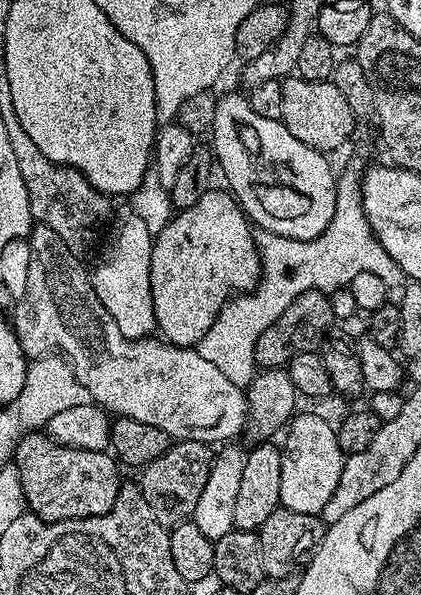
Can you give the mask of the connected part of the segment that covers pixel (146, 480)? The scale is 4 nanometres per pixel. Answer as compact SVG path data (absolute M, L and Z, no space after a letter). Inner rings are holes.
M174 441L170 449L164 451L164 455L145 465L140 478L142 494L148 507L152 507L158 522L167 527L174 527L179 522L193 518L196 502L204 491L204 483L208 483L215 456L215 450L211 446L199 441Z

